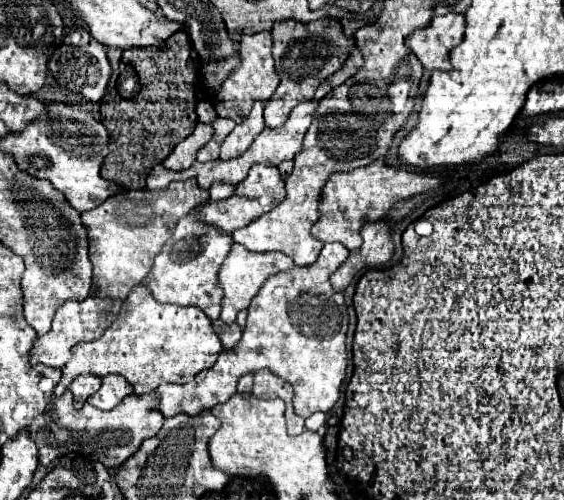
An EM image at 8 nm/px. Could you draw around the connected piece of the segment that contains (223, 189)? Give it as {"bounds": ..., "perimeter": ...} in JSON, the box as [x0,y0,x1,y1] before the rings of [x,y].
{"bounds":[210,183,236,201],"perimeter":[[[214,183],[210,187],[210,201],[222,201],[222,199],[228,199],[232,197],[236,191],[236,185],[228,185],[228,183]]]}

